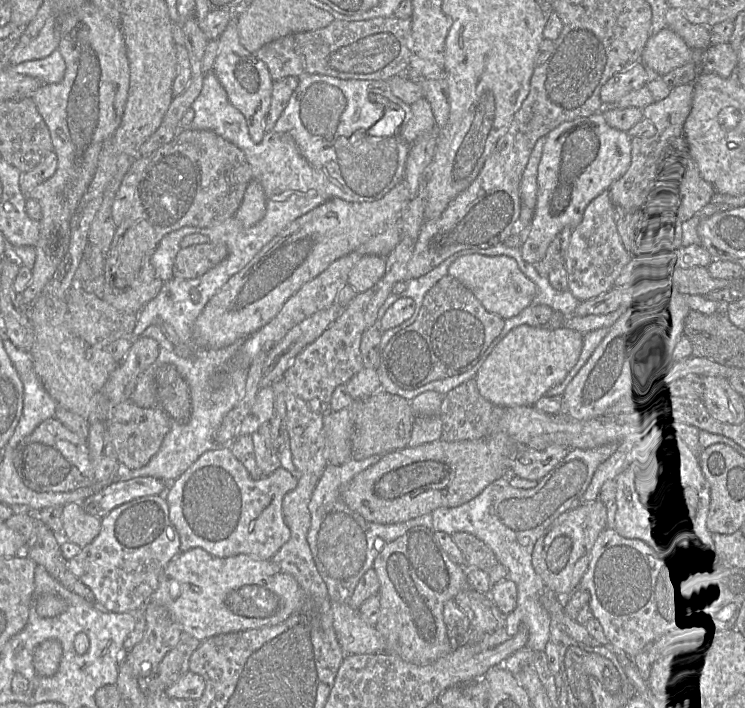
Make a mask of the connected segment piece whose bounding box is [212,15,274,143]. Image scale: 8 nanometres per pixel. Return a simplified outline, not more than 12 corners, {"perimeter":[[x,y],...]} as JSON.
{"perimeter":[[237,15],[218,38],[212,71],[245,117],[264,135],[274,80],[239,41]]}

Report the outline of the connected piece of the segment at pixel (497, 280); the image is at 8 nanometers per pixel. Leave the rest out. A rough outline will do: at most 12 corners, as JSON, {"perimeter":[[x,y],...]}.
{"perimeter":[[464,255],[448,274],[487,311],[518,315],[535,283],[506,255]]}

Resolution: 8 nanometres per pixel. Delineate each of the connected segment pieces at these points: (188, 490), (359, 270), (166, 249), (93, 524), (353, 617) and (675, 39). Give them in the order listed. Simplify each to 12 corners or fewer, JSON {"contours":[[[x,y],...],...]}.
{"contours":[[[230,446],[164,494],[180,552],[271,560],[291,537],[281,467],[254,480]],[[362,256],[348,275],[357,293],[385,274],[386,258]],[[185,226],[160,241],[151,262],[163,282],[173,278],[181,240],[210,227]],[[81,503],[63,506],[63,538],[83,548],[101,518]],[[332,602],[346,654],[388,653],[384,637],[348,603]],[[665,27],[650,36],[641,63],[663,76],[693,60]]]}

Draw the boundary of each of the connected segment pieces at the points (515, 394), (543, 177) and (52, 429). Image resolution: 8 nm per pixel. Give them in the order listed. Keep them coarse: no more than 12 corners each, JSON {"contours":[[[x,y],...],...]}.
{"contours":[[[519,325],[475,380],[503,406],[533,405],[577,363],[584,334]],[[601,112],[547,135],[521,256],[621,178],[631,137]],[[56,417],[18,443],[13,464],[36,492],[95,481],[88,440]]]}

